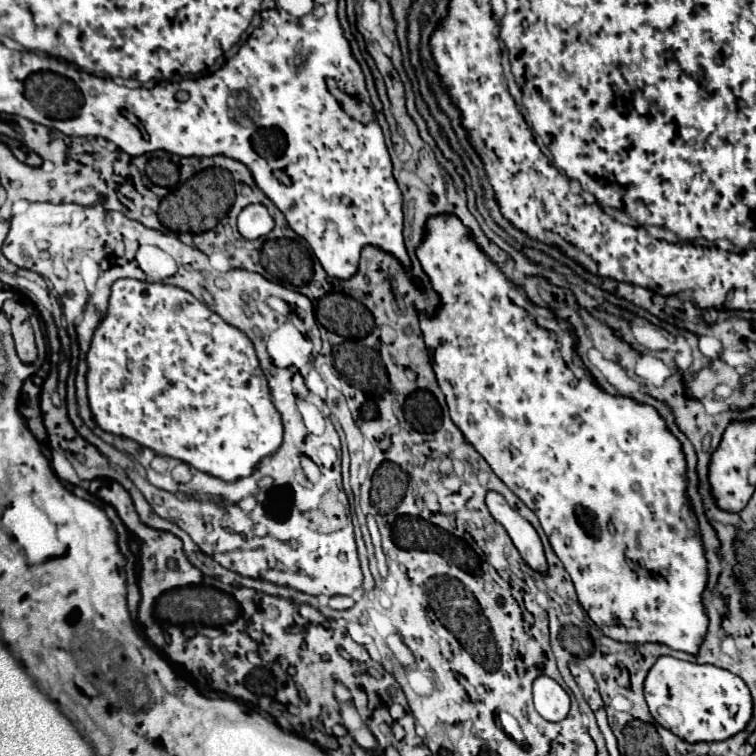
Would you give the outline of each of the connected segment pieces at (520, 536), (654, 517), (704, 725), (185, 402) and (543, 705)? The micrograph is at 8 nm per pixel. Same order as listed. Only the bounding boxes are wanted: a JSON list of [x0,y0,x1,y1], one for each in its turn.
[[485,491,549,575],[417,215,707,655],[643,657,753,743],[87,279,283,481],[533,675,569,721]]

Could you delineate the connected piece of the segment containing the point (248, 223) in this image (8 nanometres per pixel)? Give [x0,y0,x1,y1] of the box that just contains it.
[237,205,273,239]

